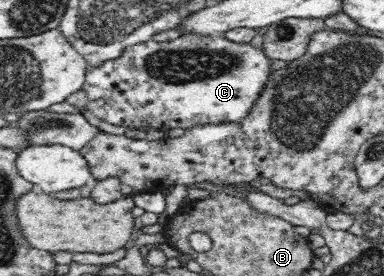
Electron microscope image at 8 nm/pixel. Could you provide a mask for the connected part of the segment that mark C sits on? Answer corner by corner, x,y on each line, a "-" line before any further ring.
185,34
179,36
170,41
155,42
154,40
145,41
145,43
139,43
131,45
121,51
119,57
115,59
107,59
103,61
101,65
91,65
87,63
85,67
85,79
82,85
82,89
88,95
88,103
85,109
90,111
95,117
111,123
111,125
126,125
127,127
152,127
152,129
158,129
167,131
169,129
175,129
175,127
181,127
183,129
189,129
195,125
205,123
221,123
221,121
241,121
243,117
249,113
251,105
255,103
255,99
259,97
265,81
269,79
271,75
271,59
265,56
263,48
253,47
249,43
238,44
227,40
224,35
206,35
197,36
195,34

